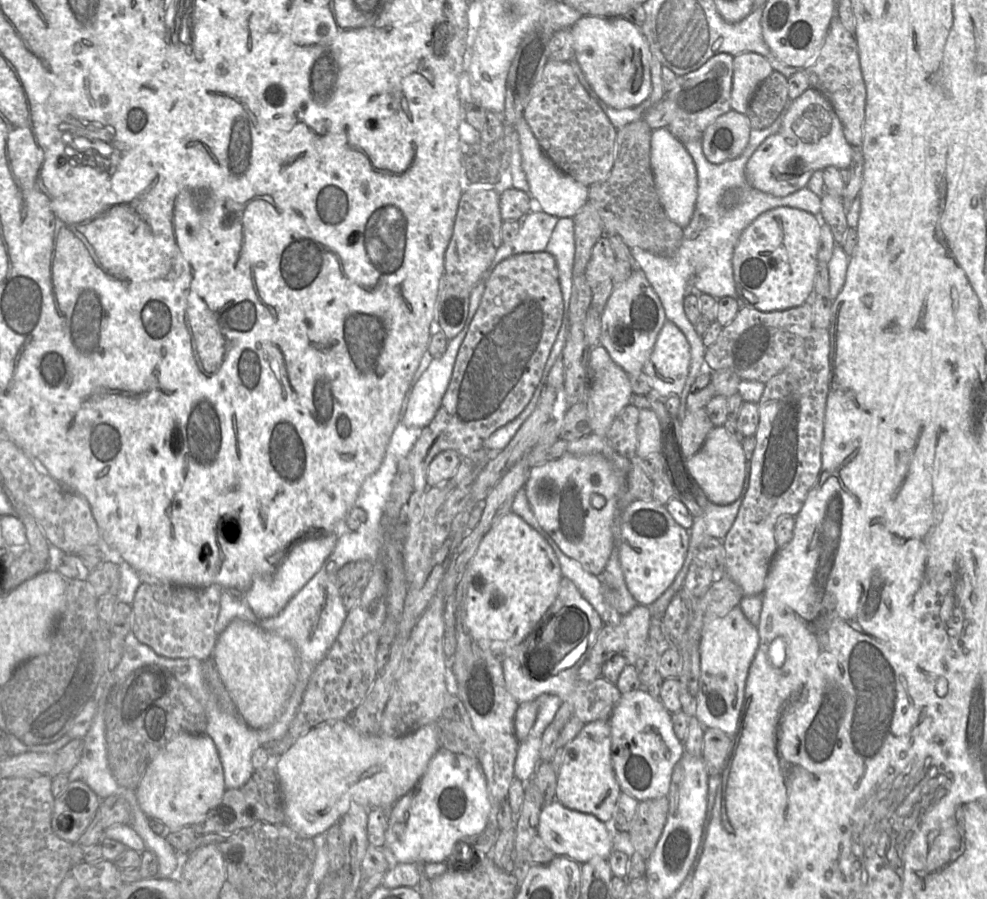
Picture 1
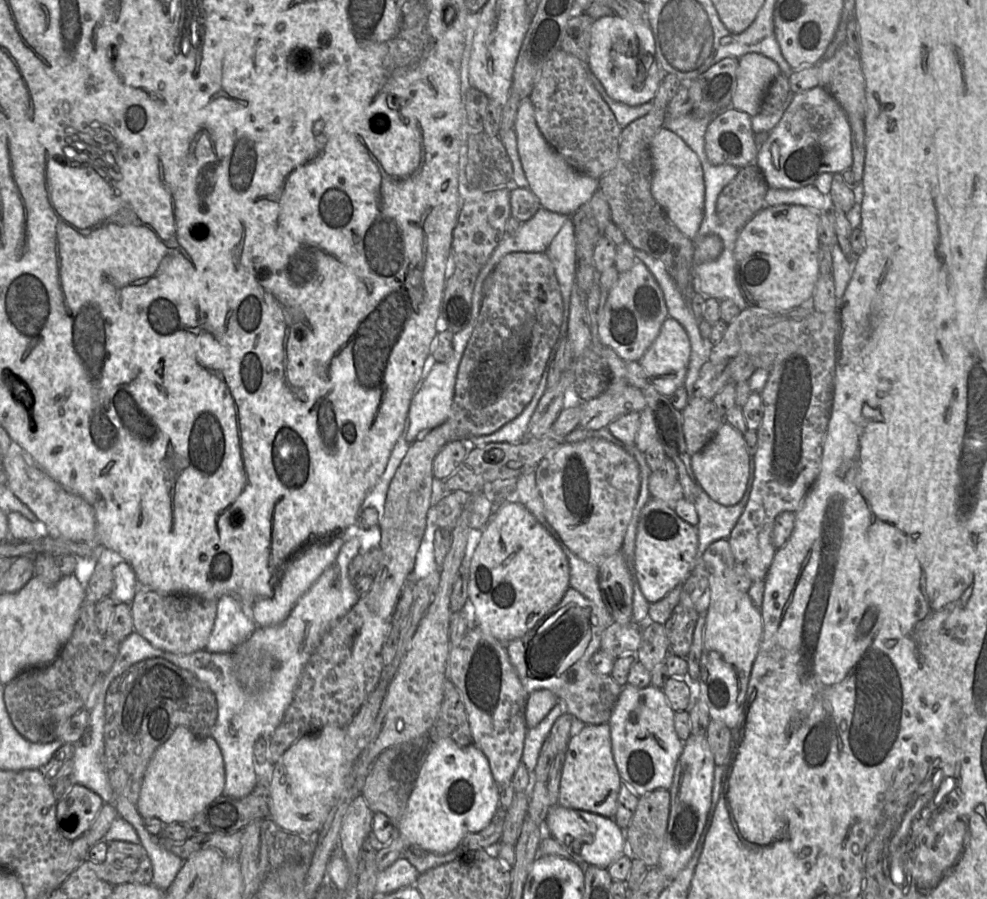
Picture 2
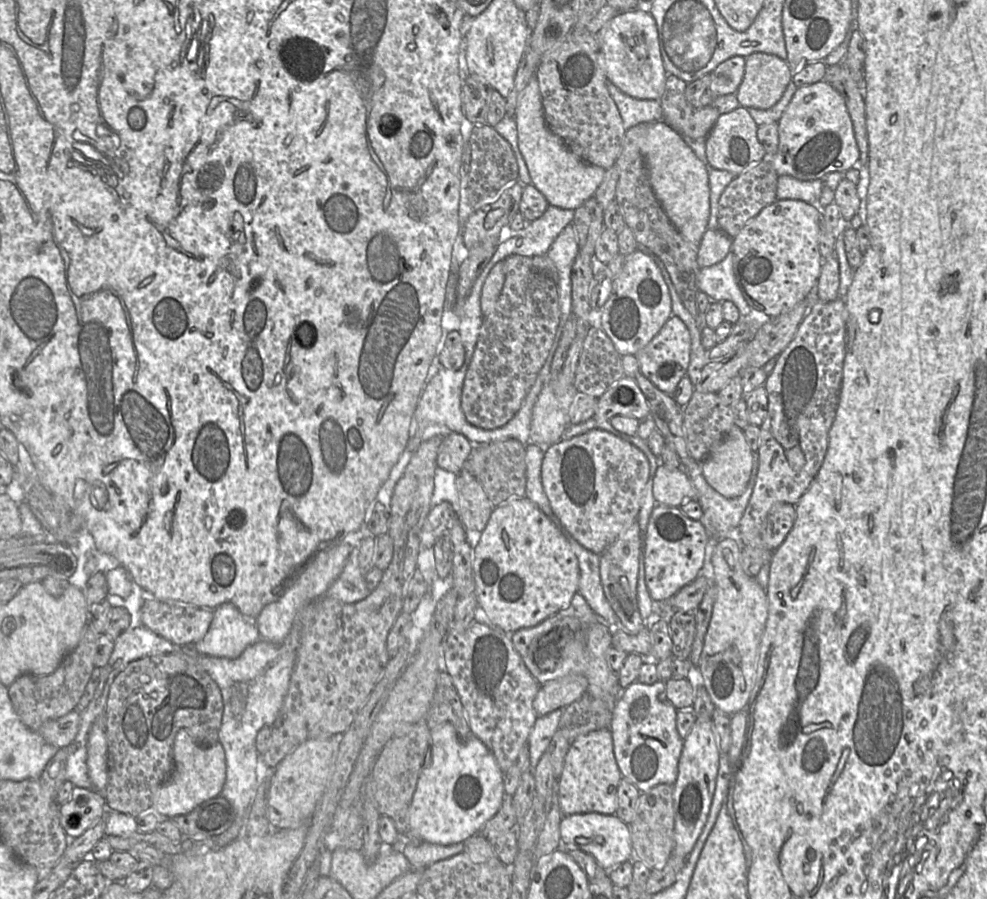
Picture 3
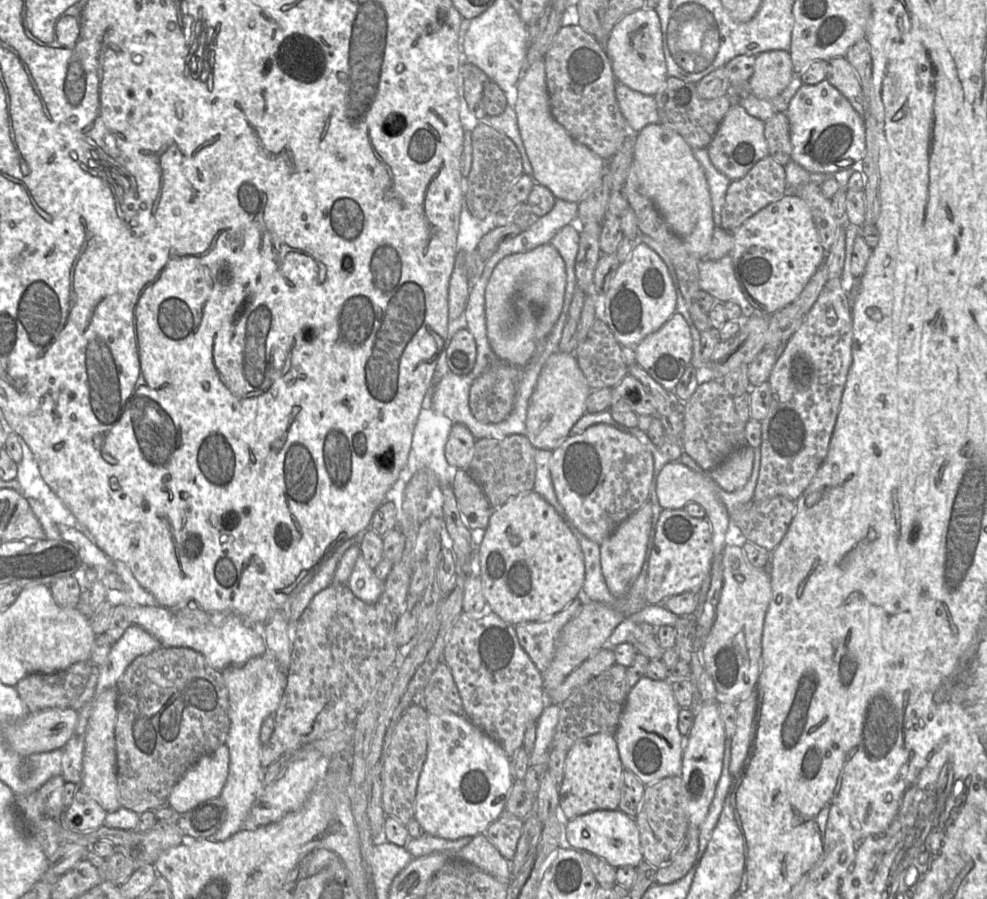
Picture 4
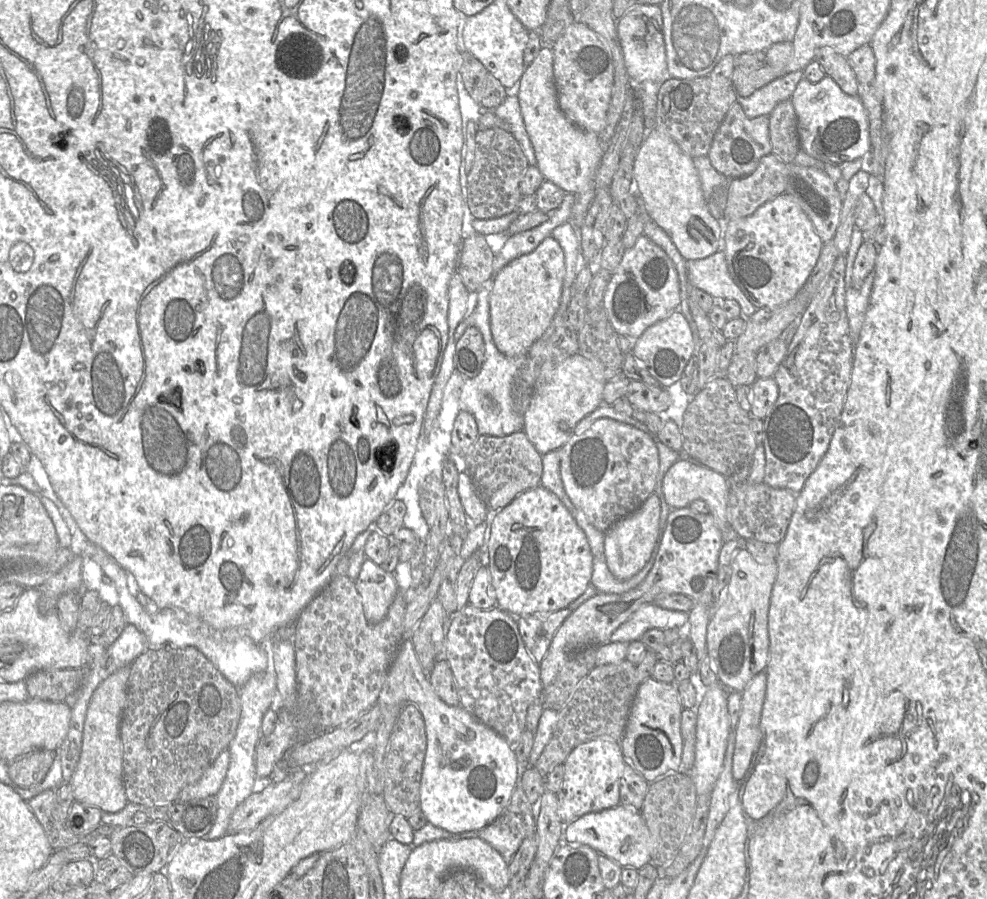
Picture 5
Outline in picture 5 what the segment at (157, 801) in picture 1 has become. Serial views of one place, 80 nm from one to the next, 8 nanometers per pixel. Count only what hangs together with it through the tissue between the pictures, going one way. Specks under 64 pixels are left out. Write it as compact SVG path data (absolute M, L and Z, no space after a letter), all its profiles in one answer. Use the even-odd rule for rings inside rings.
M229 748L224 750L195 784L185 787L177 801L190 801L216 796L226 777L230 763Z

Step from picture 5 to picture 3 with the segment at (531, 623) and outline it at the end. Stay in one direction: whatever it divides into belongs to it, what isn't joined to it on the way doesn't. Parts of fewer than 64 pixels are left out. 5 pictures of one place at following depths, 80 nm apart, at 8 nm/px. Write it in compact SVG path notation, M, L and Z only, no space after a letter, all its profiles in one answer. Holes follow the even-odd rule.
M577 592L567 608L551 615L536 626L521 628L512 633L512 643L527 669L540 685L570 674L581 674L588 680L586 692L595 697L600 697L616 694L617 689L621 689L618 675L609 668L605 657L607 649L611 647L614 630L614 628L609 628L608 625L599 619L584 597Z

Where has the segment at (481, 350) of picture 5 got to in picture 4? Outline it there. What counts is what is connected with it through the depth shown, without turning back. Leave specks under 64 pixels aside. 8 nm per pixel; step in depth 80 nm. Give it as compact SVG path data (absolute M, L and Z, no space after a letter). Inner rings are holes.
M468 329L456 332L446 348L450 371L458 375L469 374L474 368L476 357L477 346L473 334Z

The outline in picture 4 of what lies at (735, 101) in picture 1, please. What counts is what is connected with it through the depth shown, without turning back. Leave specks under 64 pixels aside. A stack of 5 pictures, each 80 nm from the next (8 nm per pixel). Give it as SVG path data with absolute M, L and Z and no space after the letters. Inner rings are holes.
M785 50L765 51L756 56L754 71L747 82L749 93L759 99L778 96L794 76L791 56Z

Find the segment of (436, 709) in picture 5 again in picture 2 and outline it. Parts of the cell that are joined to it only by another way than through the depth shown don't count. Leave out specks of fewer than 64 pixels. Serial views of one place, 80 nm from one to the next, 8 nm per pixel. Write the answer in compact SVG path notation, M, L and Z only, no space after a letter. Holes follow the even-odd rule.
M443 738L436 742L429 742L424 748L425 753L421 756L421 763L418 767L413 787L409 794L407 806L398 825L398 834L406 842L407 846L418 846L426 852L435 854L446 854L456 849L460 841L467 835L476 833L484 829L492 820L499 808L500 787L496 784L489 763L483 752L473 743L469 746L461 747L450 738Z

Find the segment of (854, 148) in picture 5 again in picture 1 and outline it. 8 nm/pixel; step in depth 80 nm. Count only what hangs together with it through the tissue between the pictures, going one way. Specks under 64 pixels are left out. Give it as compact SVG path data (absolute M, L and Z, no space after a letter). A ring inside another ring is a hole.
M814 88L791 100L779 131L766 138L746 165L749 184L759 191L785 197L807 187L812 174L833 166L849 169L854 148L847 142L841 121L829 100Z

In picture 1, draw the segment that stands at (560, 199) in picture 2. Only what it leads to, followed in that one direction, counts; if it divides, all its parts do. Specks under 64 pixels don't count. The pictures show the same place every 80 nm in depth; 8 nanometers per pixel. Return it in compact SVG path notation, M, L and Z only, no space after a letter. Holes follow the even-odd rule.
M524 117L518 120L515 129L520 142L522 167L529 183L529 194L534 201L535 208L539 208L556 217L573 218L588 202L589 187L577 182L555 166L541 149L538 140Z

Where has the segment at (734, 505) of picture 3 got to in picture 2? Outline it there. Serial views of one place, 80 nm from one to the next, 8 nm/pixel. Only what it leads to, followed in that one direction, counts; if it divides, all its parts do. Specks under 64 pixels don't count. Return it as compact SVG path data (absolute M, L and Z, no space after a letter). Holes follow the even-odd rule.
M754 455L749 459L749 477L742 499L735 505L724 506L711 499L701 489L694 503L697 510L699 522L698 530L698 551L695 563L702 560L702 555L707 547L719 540L728 539L737 521L739 520L752 490L755 476Z

